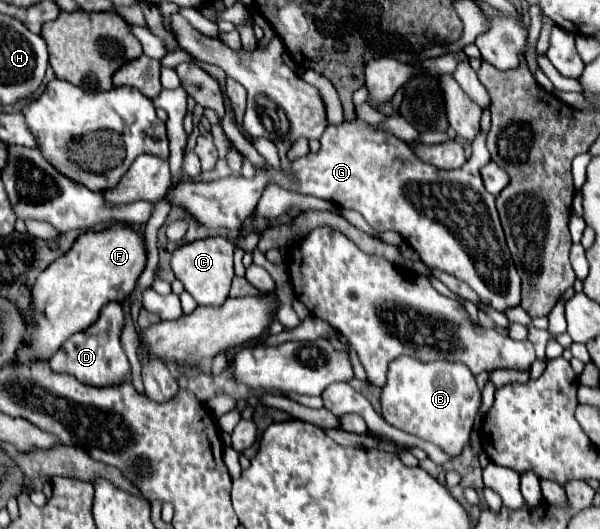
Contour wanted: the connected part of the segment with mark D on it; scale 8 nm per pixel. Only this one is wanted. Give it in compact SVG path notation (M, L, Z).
M108 303L100 311L100 317L96 323L92 323L88 329L74 333L52 357L50 365L54 365L54 371L62 371L68 375L74 375L78 381L86 385L96 387L108 387L118 385L128 379L130 365L124 355L124 349L120 345L120 333L124 329L124 305L122 303Z

